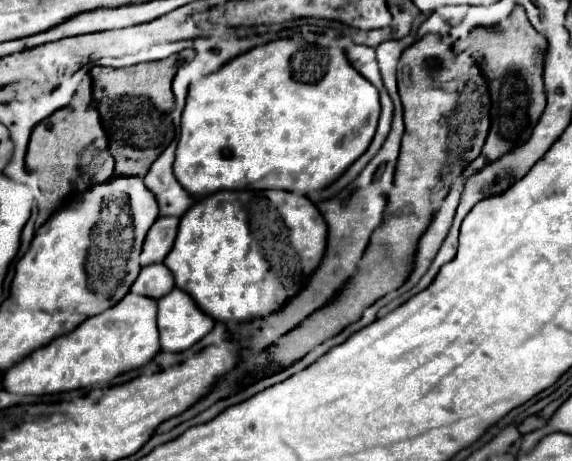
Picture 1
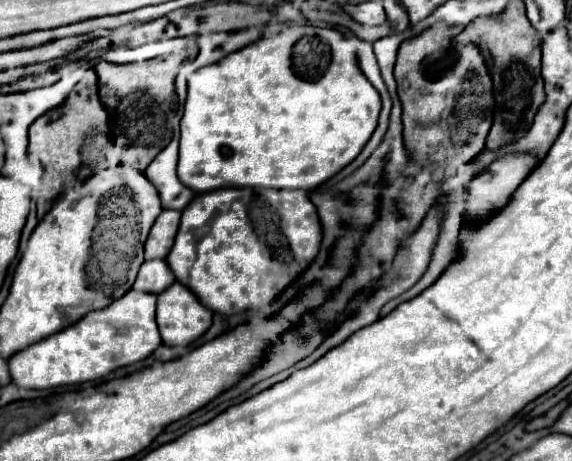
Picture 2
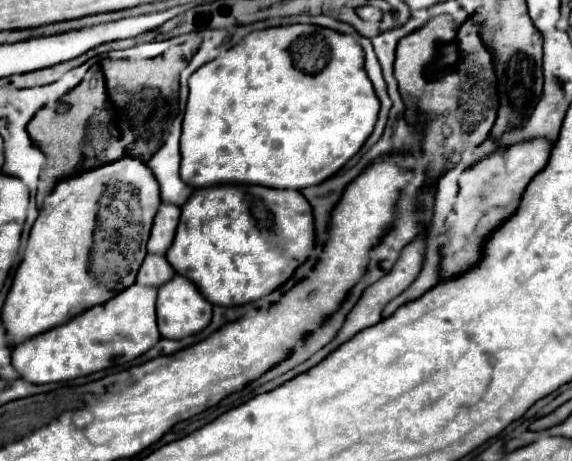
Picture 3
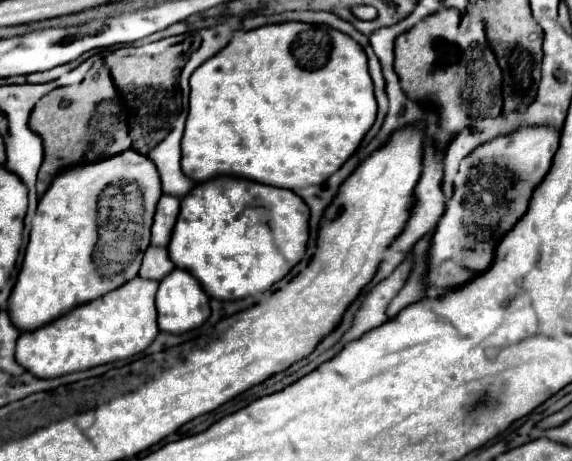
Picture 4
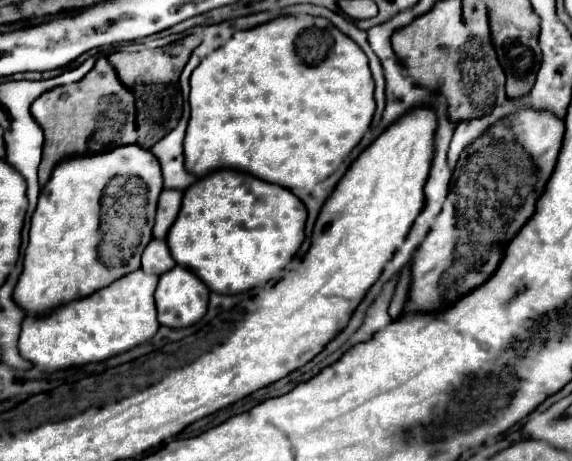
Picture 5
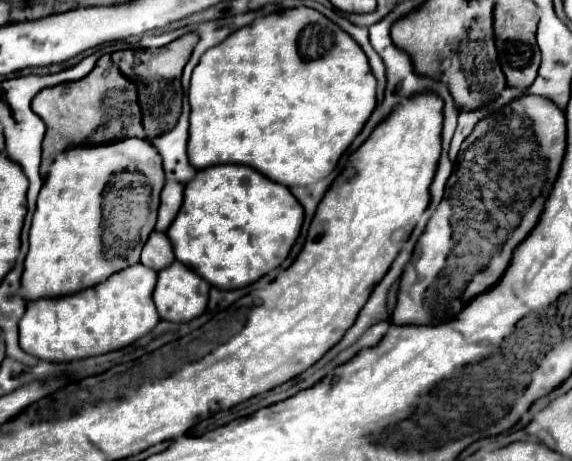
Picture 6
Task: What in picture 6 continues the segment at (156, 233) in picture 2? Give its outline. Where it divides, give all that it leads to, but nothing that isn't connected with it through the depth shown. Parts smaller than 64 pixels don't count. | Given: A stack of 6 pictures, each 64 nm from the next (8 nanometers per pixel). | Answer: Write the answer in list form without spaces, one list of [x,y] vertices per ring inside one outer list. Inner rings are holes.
[[[166,182],[160,194],[160,208],[158,208],[158,222],[156,222],[156,230],[158,232],[166,232],[168,226],[172,224],[172,220],[176,218],[180,206],[182,206],[182,192],[184,186],[180,186],[180,182]]]

